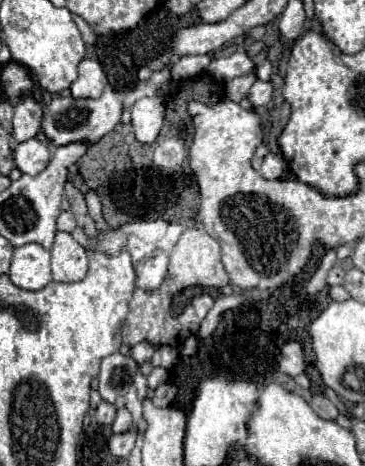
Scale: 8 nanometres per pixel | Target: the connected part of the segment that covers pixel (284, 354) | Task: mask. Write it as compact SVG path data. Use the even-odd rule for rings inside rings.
M287 342L281 348L279 358L279 370L289 376L297 376L305 372L305 360L303 360L303 348L299 342Z

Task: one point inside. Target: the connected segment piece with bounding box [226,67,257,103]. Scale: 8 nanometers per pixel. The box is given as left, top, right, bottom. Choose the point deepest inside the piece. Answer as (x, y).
(237, 89)

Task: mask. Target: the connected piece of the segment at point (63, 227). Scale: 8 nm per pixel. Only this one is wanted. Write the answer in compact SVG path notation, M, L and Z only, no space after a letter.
M61 212L59 220L57 220L57 228L59 228L61 232L73 232L73 228L75 228L75 218L73 218L73 214L71 214L71 212Z

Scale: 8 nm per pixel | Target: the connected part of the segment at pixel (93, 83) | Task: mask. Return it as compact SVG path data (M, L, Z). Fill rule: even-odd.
M81 60L79 76L71 84L73 98L99 98L103 88L107 86L107 76L97 60Z

